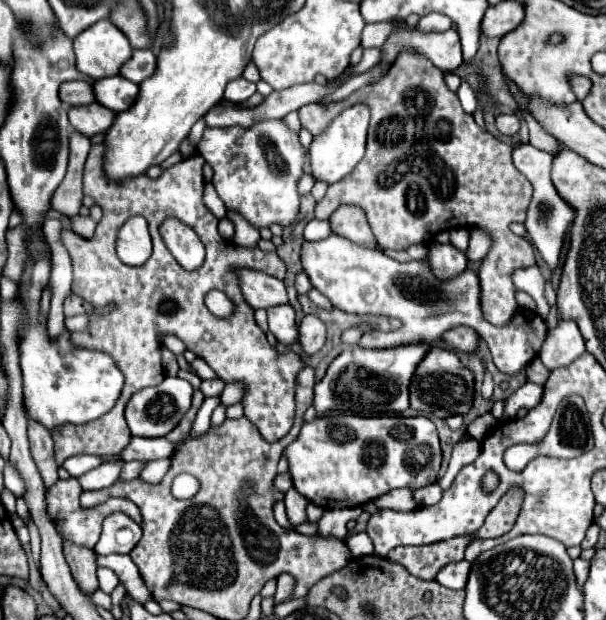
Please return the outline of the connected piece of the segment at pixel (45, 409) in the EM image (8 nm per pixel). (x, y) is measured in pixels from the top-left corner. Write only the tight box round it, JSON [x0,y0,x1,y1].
[20,238,124,430]

